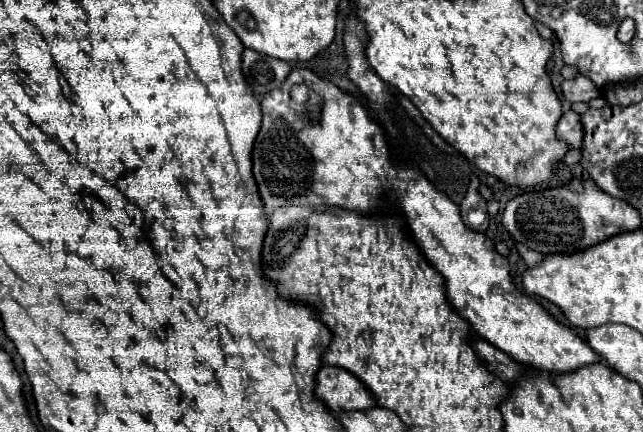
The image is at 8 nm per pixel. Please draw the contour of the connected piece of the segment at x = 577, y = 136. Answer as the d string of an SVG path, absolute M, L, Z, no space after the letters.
M565 111L563 117L557 123L557 139L567 141L569 147L579 149L581 147L581 139L583 139L583 131L581 131L581 121L579 115L575 111Z

